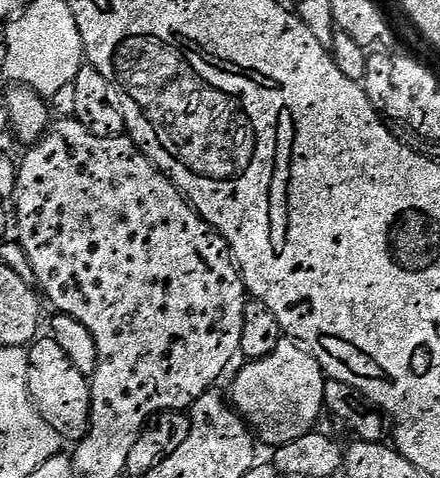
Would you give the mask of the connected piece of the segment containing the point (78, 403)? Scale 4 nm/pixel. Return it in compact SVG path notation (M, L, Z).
M51 335L36 340L29 352L29 391L35 400L37 411L45 419L45 423L49 423L49 427L53 427L53 431L57 431L68 442L82 441L91 428L91 386L88 378L77 371L69 355Z

